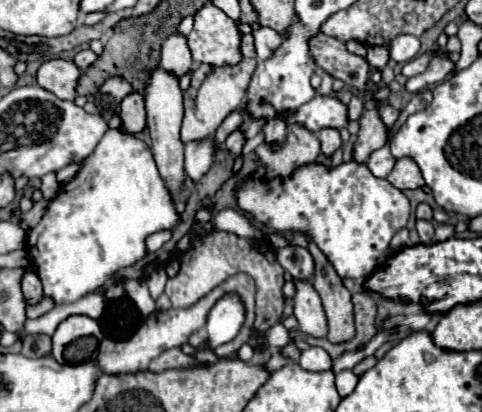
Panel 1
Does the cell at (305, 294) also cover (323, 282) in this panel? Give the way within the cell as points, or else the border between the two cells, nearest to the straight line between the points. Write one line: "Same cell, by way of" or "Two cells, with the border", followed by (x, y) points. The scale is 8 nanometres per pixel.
Two cells, with the border (311, 281), (312, 286), (322, 299), (328, 325), (327, 337)

